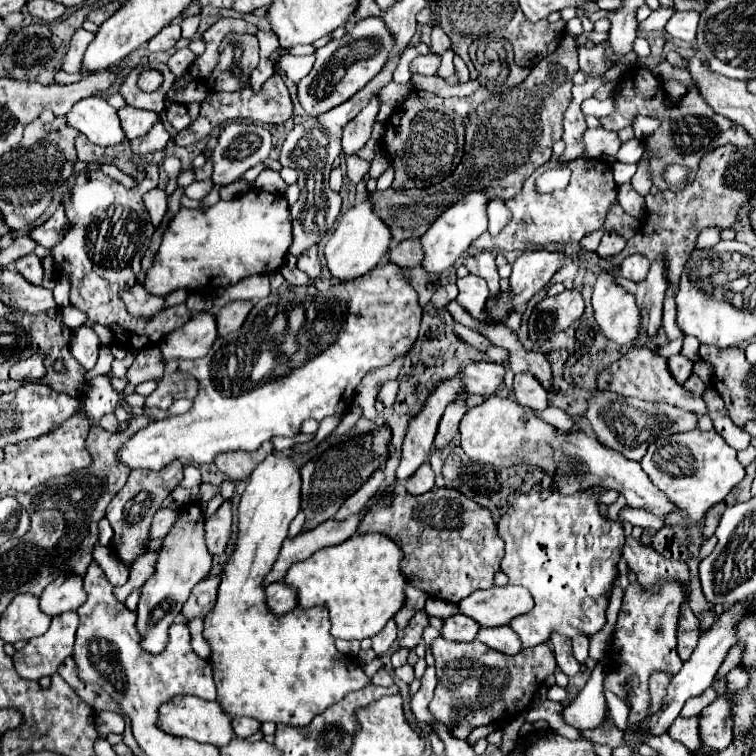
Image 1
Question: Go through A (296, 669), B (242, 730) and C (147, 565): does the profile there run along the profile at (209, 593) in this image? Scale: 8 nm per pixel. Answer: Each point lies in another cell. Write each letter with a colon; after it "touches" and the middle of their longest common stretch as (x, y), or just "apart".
A: touches (216, 596)
B: apart
C: apart

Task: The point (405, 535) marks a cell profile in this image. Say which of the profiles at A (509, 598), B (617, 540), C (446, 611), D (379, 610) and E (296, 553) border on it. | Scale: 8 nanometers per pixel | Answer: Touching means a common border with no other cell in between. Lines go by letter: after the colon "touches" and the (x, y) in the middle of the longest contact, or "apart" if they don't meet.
A: touches (474, 591)
B: touches (505, 545)
C: touches (443, 600)
D: touches (396, 545)
E: touches (361, 519)

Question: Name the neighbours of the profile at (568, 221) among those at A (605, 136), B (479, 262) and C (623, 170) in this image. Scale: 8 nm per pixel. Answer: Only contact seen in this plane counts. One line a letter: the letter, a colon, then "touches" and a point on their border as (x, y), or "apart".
A: touches (592, 157)
B: touches (488, 250)
C: touches (613, 176)

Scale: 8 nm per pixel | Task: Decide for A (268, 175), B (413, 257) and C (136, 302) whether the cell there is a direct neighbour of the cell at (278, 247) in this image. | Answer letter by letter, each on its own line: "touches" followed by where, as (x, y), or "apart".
A: touches (267, 191)
B: apart
C: touches (150, 292)

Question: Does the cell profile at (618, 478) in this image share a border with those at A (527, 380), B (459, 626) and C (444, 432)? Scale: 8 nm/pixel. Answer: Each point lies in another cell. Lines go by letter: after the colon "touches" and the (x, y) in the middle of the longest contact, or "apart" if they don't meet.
A: touches (519, 403)
B: apart
C: touches (460, 422)

